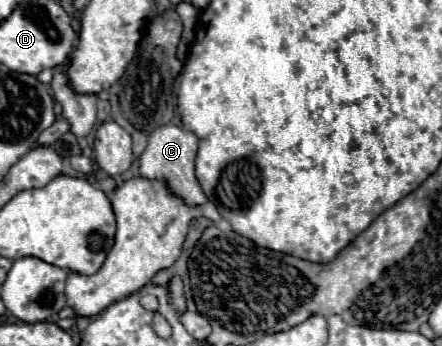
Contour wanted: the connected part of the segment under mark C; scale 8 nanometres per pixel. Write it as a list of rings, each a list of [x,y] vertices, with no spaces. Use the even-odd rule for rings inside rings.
[[[162,125],[162,127],[152,131],[148,145],[146,145],[144,153],[140,155],[140,175],[144,179],[162,181],[164,187],[172,195],[180,197],[190,207],[204,205],[208,201],[208,197],[204,195],[200,183],[194,175],[196,151],[198,151],[198,137],[192,131],[186,131],[184,127],[176,127],[176,125]]]

